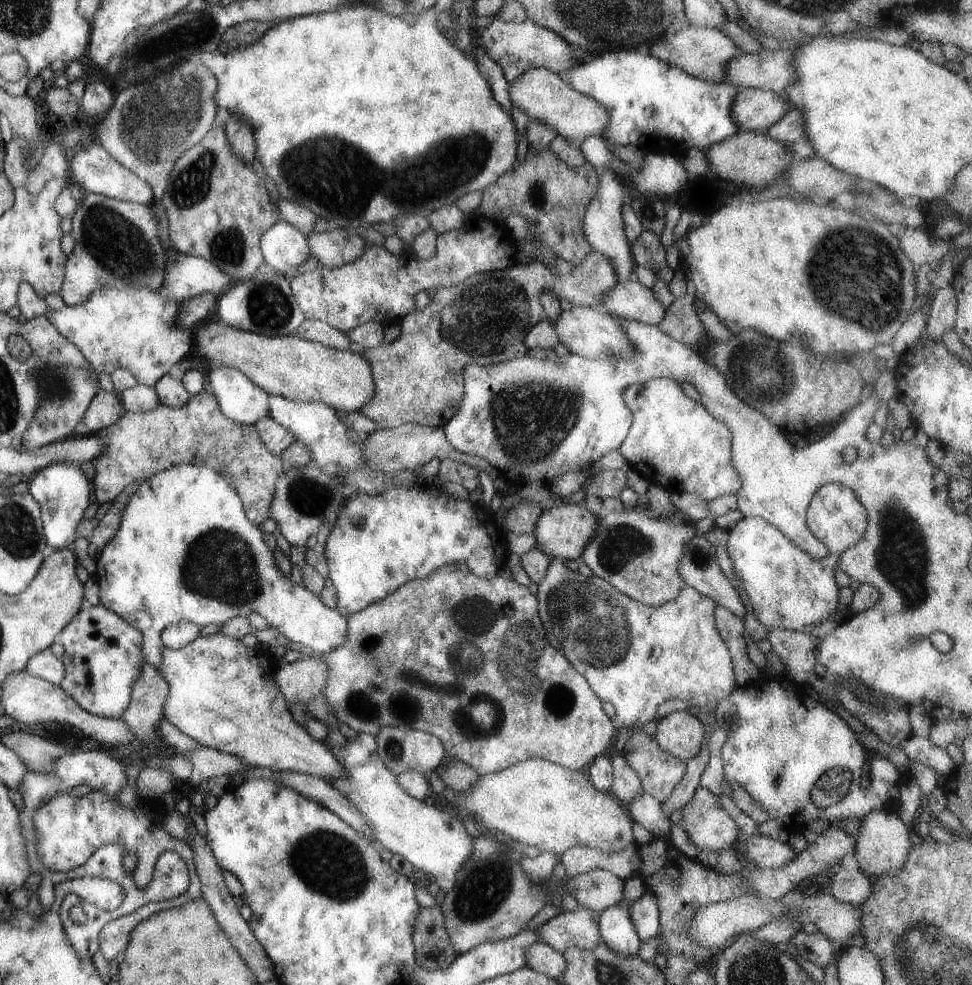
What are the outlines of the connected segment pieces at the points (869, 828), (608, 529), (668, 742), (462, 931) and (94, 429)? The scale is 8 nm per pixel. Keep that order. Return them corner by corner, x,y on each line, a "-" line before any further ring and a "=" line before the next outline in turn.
876,809
862,818
859,835
856,837
855,857
860,869
870,878
896,875
905,866
910,854
910,830
913,826
906,826
895,813
884,809
=
678,509
667,515
648,518
648,514
634,510
624,510
620,513
603,511
599,516
598,530
590,544
584,549
579,561
592,570
593,574
611,584
618,592
642,604
661,607
675,599
687,585
679,573
679,564
685,554
685,549
698,534
694,522
=
674,711
657,723
653,737
662,751
688,762
702,748
704,727
693,711
=
483,830
482,836
474,837
472,841
472,848
470,854
467,856
465,863
458,869
457,877
454,883
454,886
445,894
444,901
439,904
441,911
443,912
445,918
446,930
452,943
452,946
457,950
457,956
460,953
466,952
470,950
473,946
480,944
481,942
486,941
499,941
510,938
519,932
522,932
525,928
527,928
528,922
532,920
532,917
536,915
548,902
552,903
550,900
550,893
548,890
544,888
541,884
536,884
531,881
531,878
528,876
528,873
522,868
521,860
526,856
526,854
522,851
525,846
520,848
520,852
522,855
519,857
513,857
513,855
517,852
517,846
513,845
513,842
507,839
503,839
499,835
494,835
489,831
=
100,389
85,412
82,424
88,427
88,434
98,434
103,428
118,422
123,413
120,395

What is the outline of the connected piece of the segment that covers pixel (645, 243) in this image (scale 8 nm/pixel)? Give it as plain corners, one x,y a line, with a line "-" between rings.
642,231
642,234
631,244
633,262
653,273
660,272
666,265
665,246
656,233

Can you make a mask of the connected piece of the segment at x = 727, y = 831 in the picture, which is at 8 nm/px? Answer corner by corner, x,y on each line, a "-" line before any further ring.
700,786
682,812
679,825
701,852
726,849
741,835
736,822
720,805
717,796

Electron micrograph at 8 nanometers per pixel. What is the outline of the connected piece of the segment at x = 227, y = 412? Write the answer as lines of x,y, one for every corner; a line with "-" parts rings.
214,367
210,371
210,391
217,400
220,412
227,419
252,426
260,419
271,418
267,392
256,387
235,368

